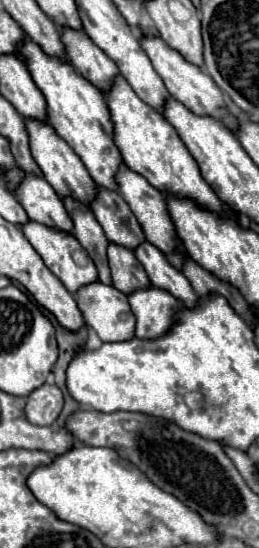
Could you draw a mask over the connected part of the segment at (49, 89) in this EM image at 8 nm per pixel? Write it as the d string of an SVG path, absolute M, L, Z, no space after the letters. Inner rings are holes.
M25 37L23 47L19 49L19 59L27 63L27 69L35 81L35 85L43 91L47 101L49 125L57 129L57 135L67 141L67 145L81 157L89 175L97 185L109 191L117 191L119 185L115 175L123 163L121 151L113 141L113 121L109 117L109 107L105 105L105 97L97 91L89 81L85 81L71 65L63 65L57 59L47 57L35 43Z

